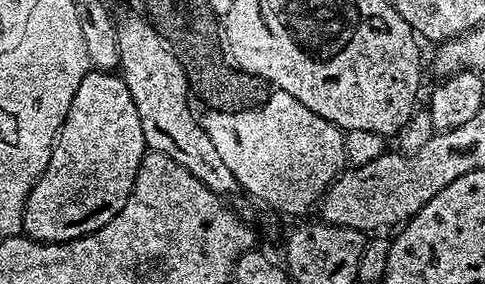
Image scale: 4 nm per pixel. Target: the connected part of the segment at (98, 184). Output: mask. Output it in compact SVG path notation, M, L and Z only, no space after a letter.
M89 70L78 82L63 126L56 138L46 170L36 179L24 207L23 235L40 244L65 244L82 238L110 222L126 206L146 151L138 106L130 98L123 76L112 72Z

